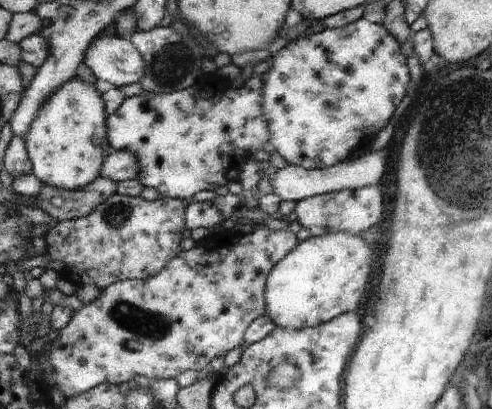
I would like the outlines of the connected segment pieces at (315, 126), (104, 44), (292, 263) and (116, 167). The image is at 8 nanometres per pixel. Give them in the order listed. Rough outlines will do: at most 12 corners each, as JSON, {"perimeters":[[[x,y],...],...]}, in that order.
{"perimeters":[[[365,19],[306,32],[261,74],[269,144],[329,168],[411,82]],[[99,34],[86,65],[117,88],[139,84],[145,59],[131,39]],[[309,237],[273,265],[263,316],[299,330],[355,311],[375,254]],[[129,150],[105,156],[101,177],[113,182],[137,179],[139,160]]]}

